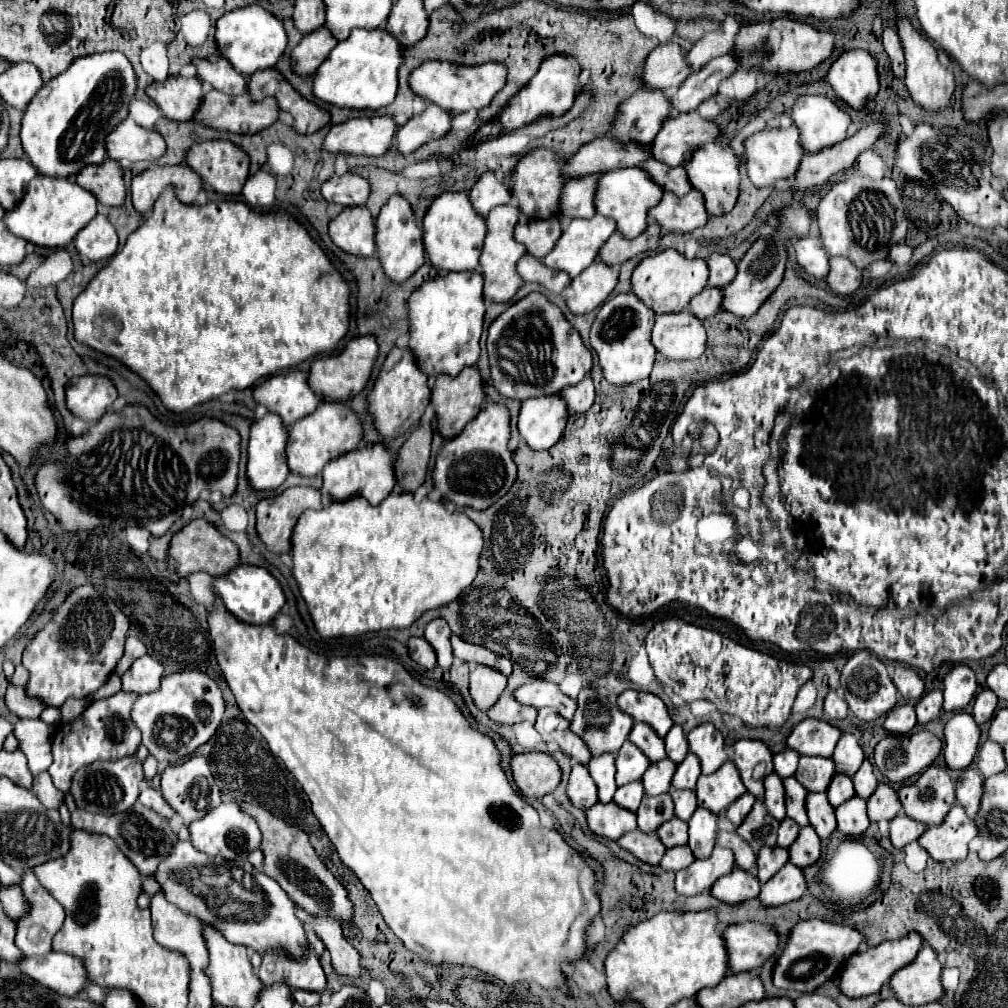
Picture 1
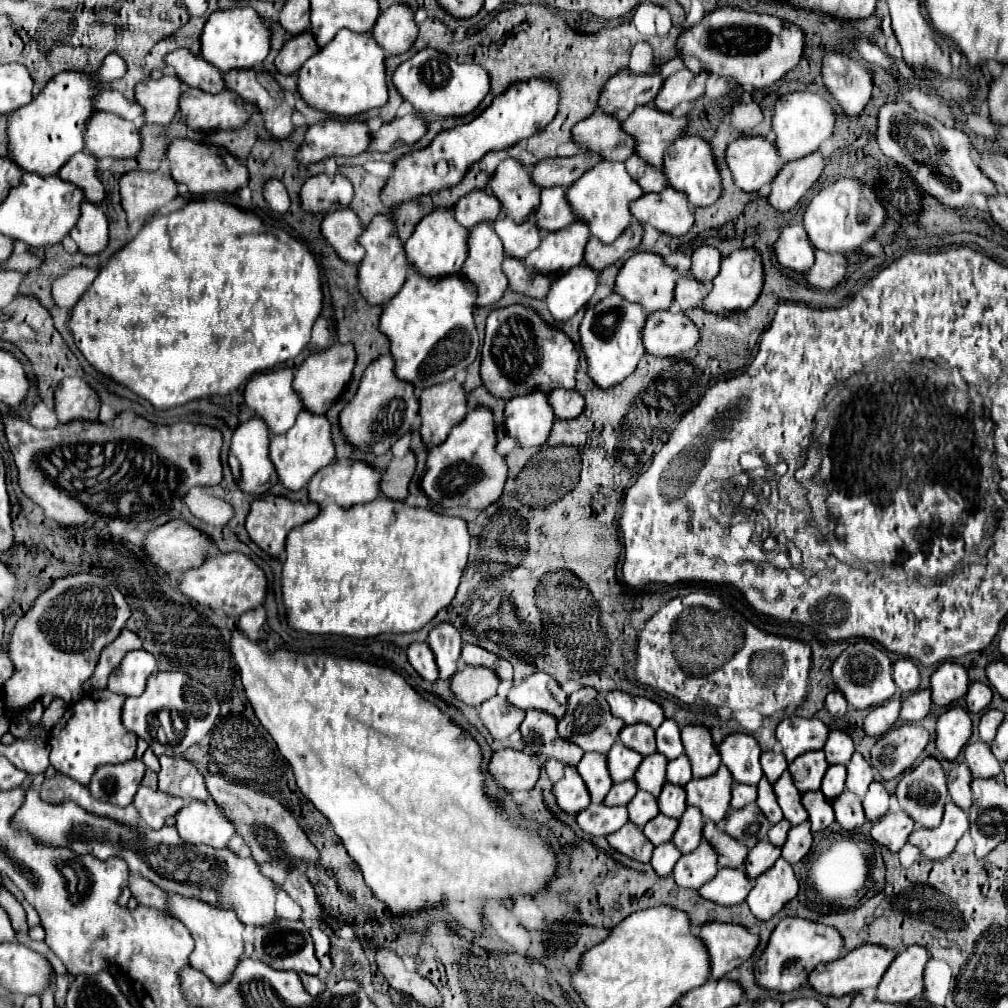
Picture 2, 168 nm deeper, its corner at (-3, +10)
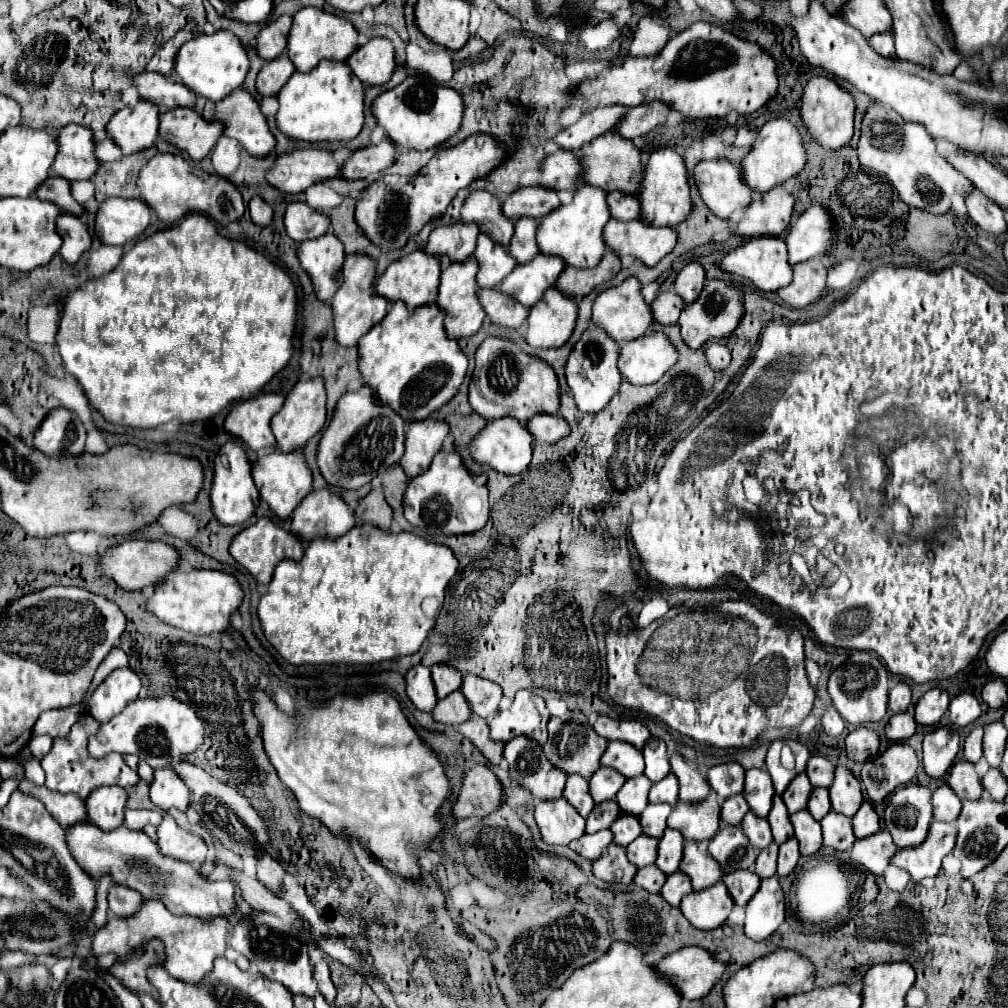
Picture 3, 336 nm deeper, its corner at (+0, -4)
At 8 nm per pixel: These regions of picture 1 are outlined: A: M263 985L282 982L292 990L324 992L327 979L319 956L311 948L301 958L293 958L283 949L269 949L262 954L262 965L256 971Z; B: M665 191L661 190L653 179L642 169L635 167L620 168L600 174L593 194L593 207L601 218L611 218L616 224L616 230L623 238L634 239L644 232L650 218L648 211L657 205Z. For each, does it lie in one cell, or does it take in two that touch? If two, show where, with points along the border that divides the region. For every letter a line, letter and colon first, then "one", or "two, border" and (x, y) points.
A: one
B: one

